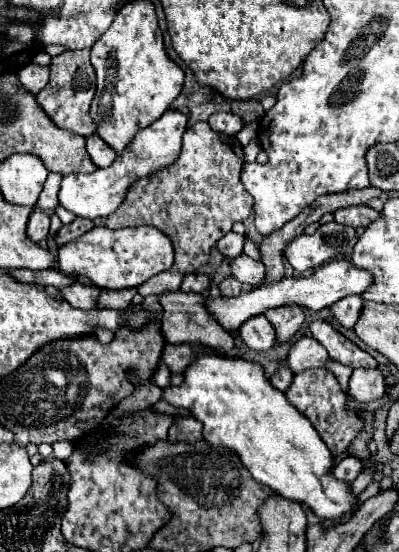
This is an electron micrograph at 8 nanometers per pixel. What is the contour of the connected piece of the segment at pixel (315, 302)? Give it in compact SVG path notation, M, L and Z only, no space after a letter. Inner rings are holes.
M342 258L342 260L332 260L324 266L320 266L312 276L308 278L282 278L280 282L276 284L262 284L258 288L252 288L252 290L244 290L240 296L236 298L216 298L216 300L208 300L208 310L210 314L226 328L226 330L236 330L242 322L246 322L248 318L252 316L258 316L258 314L264 314L264 310L268 308L276 308L276 306L282 306L282 304L304 304L312 310L322 310L350 294L358 294L362 296L374 282L374 276L364 270L364 268L358 268L354 266L350 260Z

